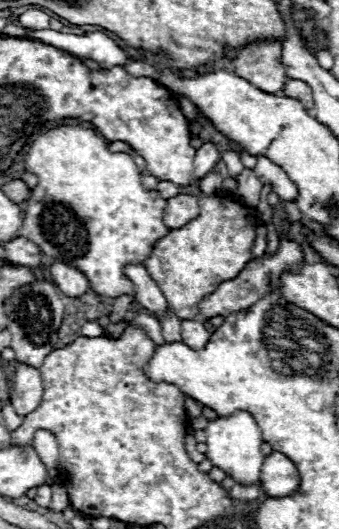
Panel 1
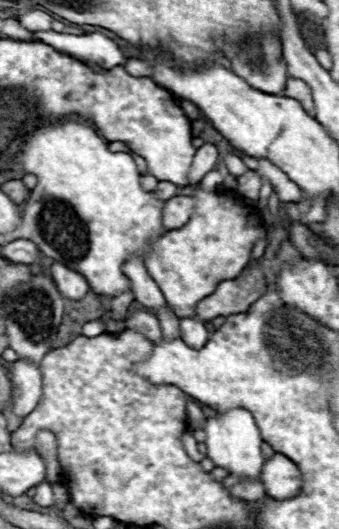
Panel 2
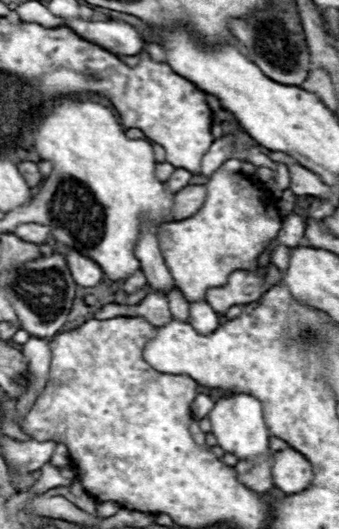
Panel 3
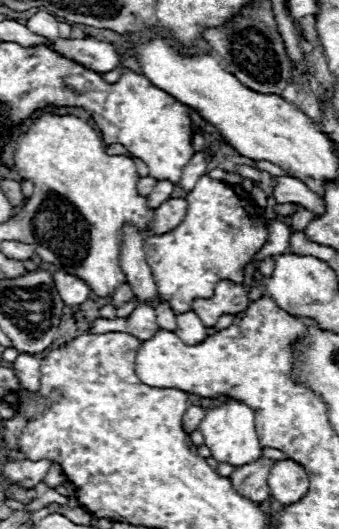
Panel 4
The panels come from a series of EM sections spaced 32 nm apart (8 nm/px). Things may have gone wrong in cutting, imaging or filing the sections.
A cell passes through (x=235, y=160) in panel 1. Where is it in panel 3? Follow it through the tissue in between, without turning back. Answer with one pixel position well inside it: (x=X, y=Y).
(x=256, y=158)

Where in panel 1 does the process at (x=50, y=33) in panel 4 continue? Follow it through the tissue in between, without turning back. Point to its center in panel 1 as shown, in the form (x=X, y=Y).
(x=36, y=19)

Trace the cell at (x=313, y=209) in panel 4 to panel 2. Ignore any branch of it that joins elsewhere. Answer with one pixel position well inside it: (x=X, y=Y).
(x=289, y=193)

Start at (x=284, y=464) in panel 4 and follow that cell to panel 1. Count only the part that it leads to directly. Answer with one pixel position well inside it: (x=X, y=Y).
(x=280, y=477)

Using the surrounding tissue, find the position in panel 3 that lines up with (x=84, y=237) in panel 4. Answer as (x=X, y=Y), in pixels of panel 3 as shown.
(x=99, y=221)

